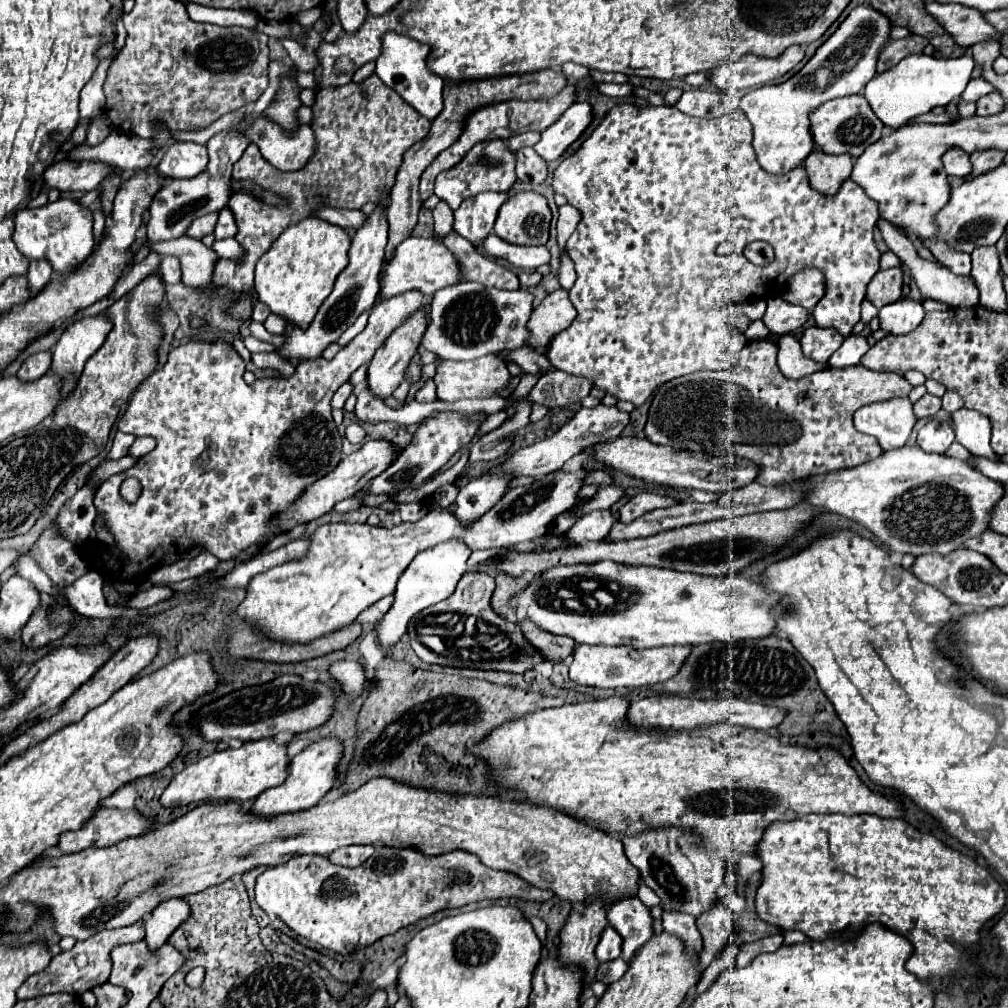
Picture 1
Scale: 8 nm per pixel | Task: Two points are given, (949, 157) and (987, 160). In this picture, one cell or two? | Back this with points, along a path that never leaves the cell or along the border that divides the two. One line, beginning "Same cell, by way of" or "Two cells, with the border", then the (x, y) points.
Two cells, with the border (965, 178), (972, 172), (969, 154)

